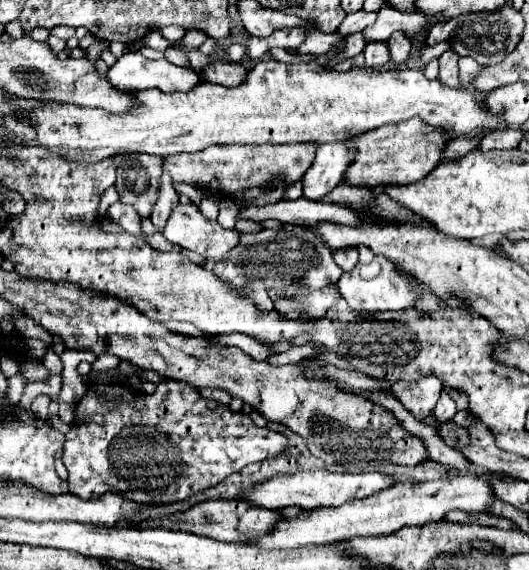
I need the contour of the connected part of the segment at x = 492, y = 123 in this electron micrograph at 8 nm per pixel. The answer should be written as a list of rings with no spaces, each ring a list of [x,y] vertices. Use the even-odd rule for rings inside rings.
[[[260,61],[250,71],[242,85],[224,87],[212,83],[200,83],[184,93],[160,93],[158,89],[136,91],[140,99],[140,107],[130,109],[128,113],[108,113],[104,109],[84,109],[76,105],[52,105],[40,107],[28,113],[32,123],[36,125],[38,137],[32,145],[56,147],[66,159],[98,163],[112,155],[130,155],[130,153],[148,153],[158,157],[170,157],[176,153],[196,153],[210,145],[222,143],[328,143],[328,141],[346,141],[358,133],[378,129],[388,123],[400,123],[402,119],[420,117],[424,123],[432,127],[440,127],[448,139],[458,137],[478,137],[492,131],[506,131],[508,125],[492,113],[486,105],[480,105],[474,99],[474,93],[466,87],[450,89],[442,85],[438,79],[428,79],[418,69],[396,69],[396,71],[368,71],[368,69],[350,69],[346,73],[326,69],[318,61],[314,63],[280,63],[280,61]]]

